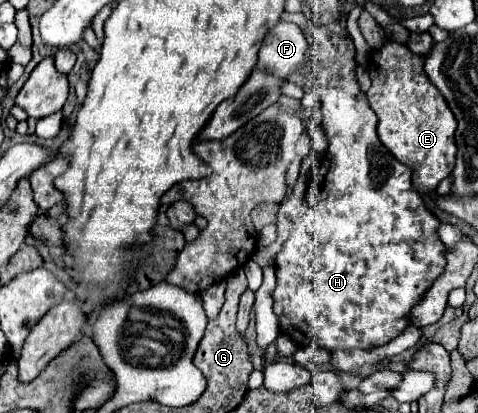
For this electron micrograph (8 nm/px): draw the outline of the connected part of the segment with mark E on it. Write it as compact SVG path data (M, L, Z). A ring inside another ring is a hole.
M385 40L385 44L371 54L369 74L373 86L367 92L369 104L379 118L379 140L399 162L413 168L413 184L421 194L435 190L437 184L453 172L457 154L457 120L441 92L437 92L435 84L423 72L423 62L425 56L411 52L407 44Z

